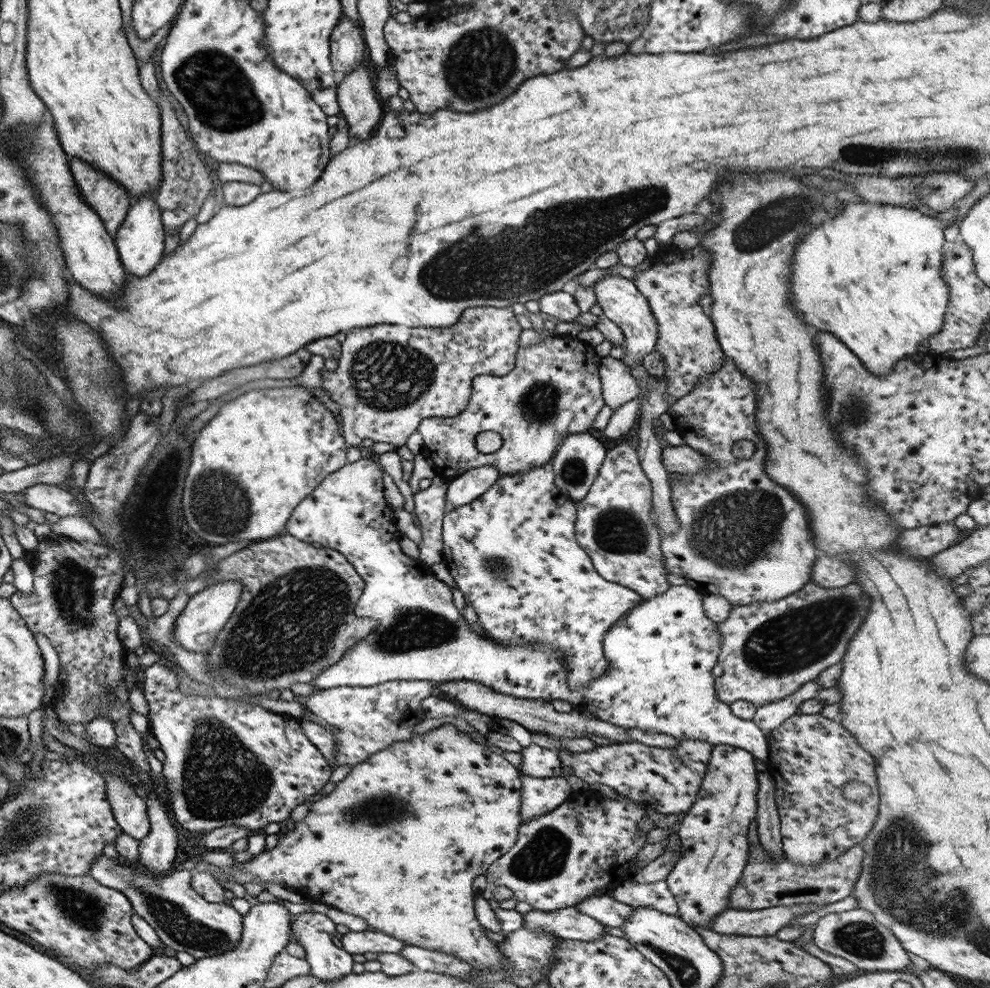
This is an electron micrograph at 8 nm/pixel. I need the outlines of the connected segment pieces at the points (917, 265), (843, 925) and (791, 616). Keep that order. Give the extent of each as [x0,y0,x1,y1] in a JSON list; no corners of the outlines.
[[789,202,958,376],[811,907,911,971],[714,582,869,707]]

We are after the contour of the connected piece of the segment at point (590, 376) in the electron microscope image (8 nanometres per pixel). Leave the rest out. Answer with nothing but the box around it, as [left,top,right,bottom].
[417,335,605,483]

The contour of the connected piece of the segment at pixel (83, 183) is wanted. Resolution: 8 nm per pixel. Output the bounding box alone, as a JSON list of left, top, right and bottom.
[68,157,131,240]

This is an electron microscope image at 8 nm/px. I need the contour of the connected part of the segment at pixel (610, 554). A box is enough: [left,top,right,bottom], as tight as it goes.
[574,441,669,600]

